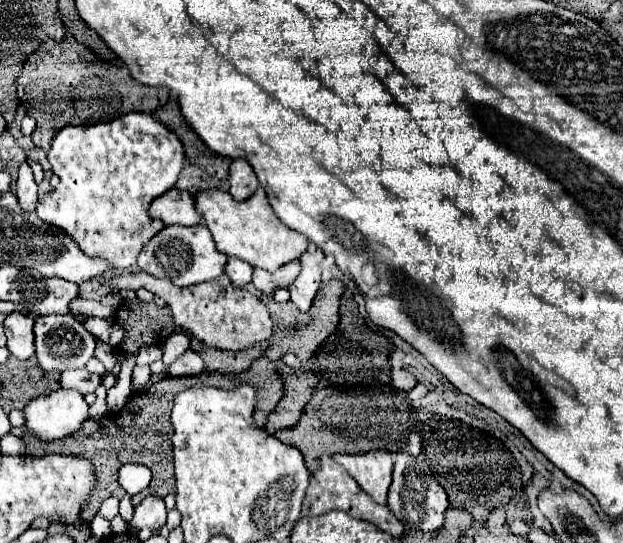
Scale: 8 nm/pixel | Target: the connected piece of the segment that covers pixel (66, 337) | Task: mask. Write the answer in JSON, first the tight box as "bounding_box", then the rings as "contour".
{"bounding_box":[34,315,96,371],"contour":[[[70,315],[36,317],[34,335],[36,335],[36,357],[44,371],[78,369],[78,367],[84,367],[88,363],[88,359],[94,357],[96,339],[84,329],[82,323],[78,323]]]}

